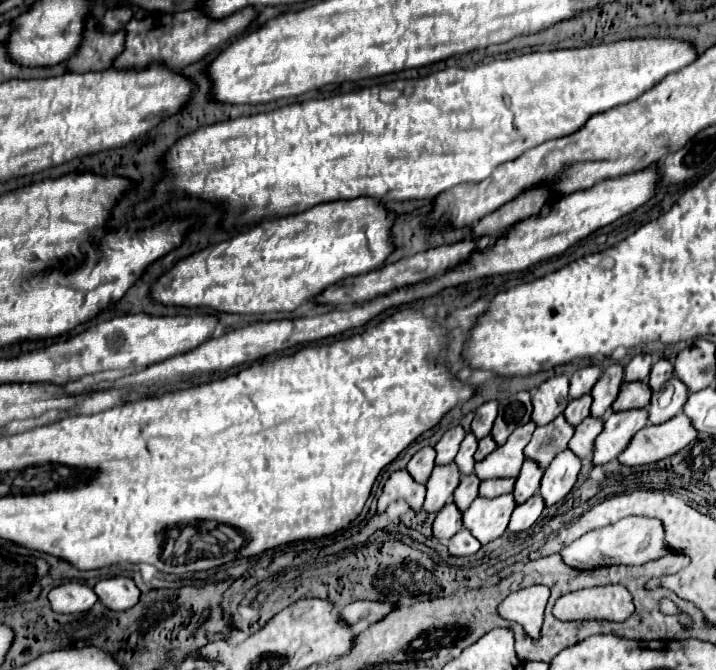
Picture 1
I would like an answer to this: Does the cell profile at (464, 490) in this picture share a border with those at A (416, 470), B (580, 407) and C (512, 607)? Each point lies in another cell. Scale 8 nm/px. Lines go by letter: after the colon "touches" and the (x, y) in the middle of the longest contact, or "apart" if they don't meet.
A: apart
B: apart
C: apart

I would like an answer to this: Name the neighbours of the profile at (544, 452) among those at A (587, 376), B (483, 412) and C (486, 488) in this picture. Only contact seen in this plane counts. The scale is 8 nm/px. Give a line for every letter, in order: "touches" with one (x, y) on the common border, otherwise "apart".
A: apart
B: apart
C: apart

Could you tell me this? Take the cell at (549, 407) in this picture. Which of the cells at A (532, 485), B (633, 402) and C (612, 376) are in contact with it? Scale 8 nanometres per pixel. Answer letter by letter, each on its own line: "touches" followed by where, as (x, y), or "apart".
A: apart
B: apart
C: apart

